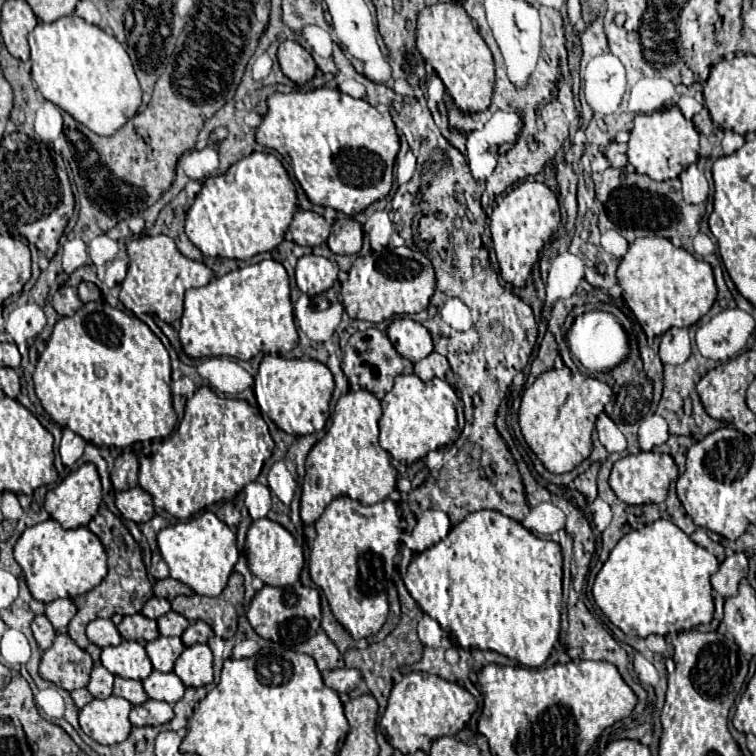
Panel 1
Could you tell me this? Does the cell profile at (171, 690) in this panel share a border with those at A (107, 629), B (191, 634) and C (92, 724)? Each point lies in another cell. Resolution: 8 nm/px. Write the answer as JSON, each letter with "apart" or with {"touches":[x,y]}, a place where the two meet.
{"A":"apart","B":"apart","C":"apart"}

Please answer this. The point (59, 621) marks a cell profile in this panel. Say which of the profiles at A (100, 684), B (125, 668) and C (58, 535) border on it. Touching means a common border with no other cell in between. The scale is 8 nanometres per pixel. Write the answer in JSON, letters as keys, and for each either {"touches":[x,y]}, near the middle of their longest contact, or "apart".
{"A":"apart","B":"apart","C":{"touches":[59,598]}}

